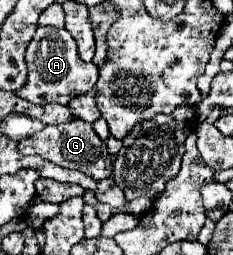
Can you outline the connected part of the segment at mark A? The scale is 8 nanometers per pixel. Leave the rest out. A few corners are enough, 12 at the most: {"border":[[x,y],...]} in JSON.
{"border":[[36,29],[28,79],[16,95],[68,105],[94,89],[98,67],[78,57],[74,37]]}

